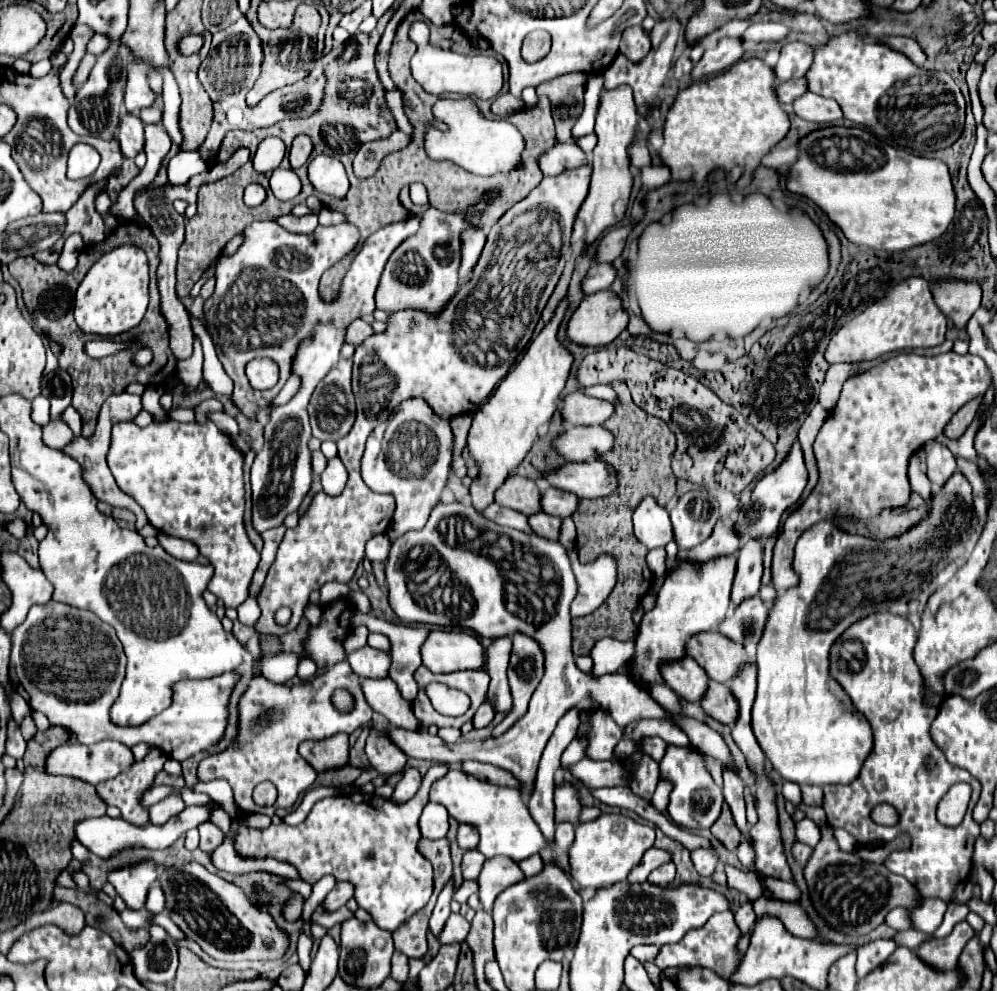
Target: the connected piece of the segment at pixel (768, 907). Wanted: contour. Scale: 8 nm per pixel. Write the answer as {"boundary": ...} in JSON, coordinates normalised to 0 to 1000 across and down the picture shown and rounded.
{"boundary":[[[762,904],[758,910],[756,910],[756,918],[760,924],[764,922],[776,922],[780,924],[786,934],[790,936],[790,940],[802,945],[802,947],[810,947],[810,949],[822,949],[818,938],[816,938],[816,932],[814,928],[806,922],[806,918],[796,912],[796,910],[784,910],[784,908],[774,908],[770,904]]]}

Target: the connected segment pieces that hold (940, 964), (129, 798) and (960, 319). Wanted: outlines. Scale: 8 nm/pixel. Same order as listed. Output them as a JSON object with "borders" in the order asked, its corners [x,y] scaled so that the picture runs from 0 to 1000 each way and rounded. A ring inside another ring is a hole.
{"borders":[[[[961,930],[951,947],[947,947],[947,949],[931,949],[919,961],[933,975],[943,977],[943,979],[955,979],[955,977],[959,977],[967,955],[977,945],[979,945],[979,940],[973,936],[971,930]]],[[[150,755],[144,767],[134,769],[126,779],[122,779],[112,787],[100,789],[96,793],[96,799],[108,813],[120,815],[124,827],[136,834],[144,834],[148,831],[150,823],[148,823],[148,815],[142,813],[140,807],[142,801],[152,795],[164,769],[166,769],[164,759],[160,759],[158,755]]],[[[951,283],[933,289],[943,313],[955,321],[959,331],[969,331],[971,323],[983,309],[983,287]]]]}

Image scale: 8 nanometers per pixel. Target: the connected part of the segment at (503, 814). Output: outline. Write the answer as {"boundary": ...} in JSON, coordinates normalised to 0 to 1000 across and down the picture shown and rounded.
{"boundary":[[[453,775],[445,785],[441,785],[433,793],[431,807],[445,811],[449,815],[449,821],[453,825],[457,825],[459,829],[475,831],[479,836],[479,840],[481,840],[479,858],[487,866],[495,866],[502,862],[502,864],[510,864],[510,866],[522,870],[522,868],[526,868],[526,866],[530,866],[536,860],[542,860],[546,856],[570,858],[574,854],[574,848],[576,848],[576,834],[570,829],[558,834],[558,842],[556,842],[554,850],[543,846],[543,839],[532,823],[528,809],[524,807],[522,797],[495,793],[491,789],[479,787],[463,777],[457,777],[457,775]]]}

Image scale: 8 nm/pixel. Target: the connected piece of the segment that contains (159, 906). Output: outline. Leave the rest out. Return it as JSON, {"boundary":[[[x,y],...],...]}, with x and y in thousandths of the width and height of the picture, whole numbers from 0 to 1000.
{"boundary":[[[156,890],[156,892],[152,892],[152,896],[150,896],[150,900],[148,900],[146,916],[152,918],[152,920],[156,920],[156,922],[160,922],[160,920],[164,918],[164,914],[166,914],[164,900],[162,900],[162,896],[160,896],[160,890]]]}

